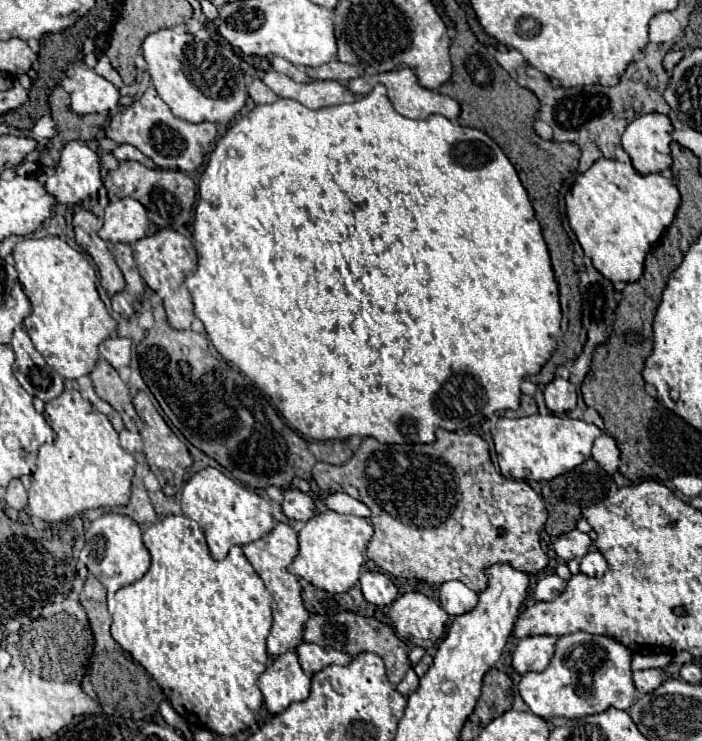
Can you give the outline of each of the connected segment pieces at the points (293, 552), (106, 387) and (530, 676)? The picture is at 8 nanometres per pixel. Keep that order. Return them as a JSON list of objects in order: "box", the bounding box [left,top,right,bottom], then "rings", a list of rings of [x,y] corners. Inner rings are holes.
[{"box":[243,524,309,656],"rings":[[[277,524],[261,540],[245,544],[243,552],[245,552],[247,560],[251,562],[251,566],[255,568],[255,572],[265,582],[265,588],[273,596],[273,604],[271,604],[273,606],[273,626],[271,626],[271,634],[267,636],[267,652],[271,656],[281,656],[287,650],[295,650],[303,642],[303,626],[305,626],[305,620],[309,618],[309,612],[305,610],[303,600],[301,600],[301,584],[293,574],[287,572],[287,564],[291,564],[293,558],[297,556],[295,530],[287,524]]]},{"box":[89,358,143,432],"rings":[[[103,358],[97,360],[97,366],[93,368],[93,372],[89,374],[95,386],[95,392],[101,400],[109,402],[123,418],[125,428],[131,432],[139,432],[143,428],[143,420],[137,416],[133,404],[131,404],[131,396],[129,396],[129,388],[127,384],[119,378],[117,370]]]},{"box":[519,632,635,720],"rings":[[[587,632],[567,634],[557,640],[555,656],[551,658],[551,664],[543,672],[523,674],[523,678],[519,682],[519,694],[525,700],[525,704],[531,708],[531,712],[545,720],[555,718],[555,716],[565,716],[565,718],[589,716],[589,714],[603,712],[609,706],[627,710],[635,700],[635,686],[631,680],[629,664],[631,664],[631,652],[613,638],[595,636],[595,634],[587,634]]]}]

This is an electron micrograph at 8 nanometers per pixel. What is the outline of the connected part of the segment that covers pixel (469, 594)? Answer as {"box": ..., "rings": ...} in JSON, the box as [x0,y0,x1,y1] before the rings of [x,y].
{"box":[439,580,477,616],"rings":[[[451,580],[451,582],[441,584],[439,600],[441,600],[443,610],[449,616],[459,616],[459,614],[469,612],[477,604],[477,594],[471,588],[467,588],[463,582]]]}

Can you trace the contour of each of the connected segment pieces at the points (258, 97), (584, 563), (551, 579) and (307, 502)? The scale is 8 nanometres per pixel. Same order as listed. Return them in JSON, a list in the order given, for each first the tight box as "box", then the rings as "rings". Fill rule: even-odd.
[{"box":[249,78,279,104],"rings":[[[255,78],[253,84],[249,86],[249,96],[253,98],[255,104],[271,104],[271,102],[275,102],[275,100],[279,98],[279,96],[277,96],[273,90],[269,90],[259,78]]]},{"box":[581,552,607,576],"rings":[[[587,552],[581,558],[581,572],[585,576],[603,576],[607,570],[607,560],[601,552]]]},{"box":[535,574,565,602],"rings":[[[549,574],[537,582],[535,600],[549,602],[549,600],[557,598],[563,592],[563,588],[565,588],[565,580],[561,580],[557,574]]]},{"box":[283,488,313,522],"rings":[[[285,488],[283,490],[283,512],[291,520],[303,520],[307,522],[313,516],[313,500],[311,496],[303,494],[297,488]]]}]

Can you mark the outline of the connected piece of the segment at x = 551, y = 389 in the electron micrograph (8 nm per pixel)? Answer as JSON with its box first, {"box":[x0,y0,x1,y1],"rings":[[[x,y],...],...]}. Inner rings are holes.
{"box":[545,378,577,412],"rings":[[[555,378],[551,384],[547,384],[545,392],[545,404],[551,412],[569,412],[575,408],[577,404],[577,392],[575,392],[575,386],[563,378]]]}

